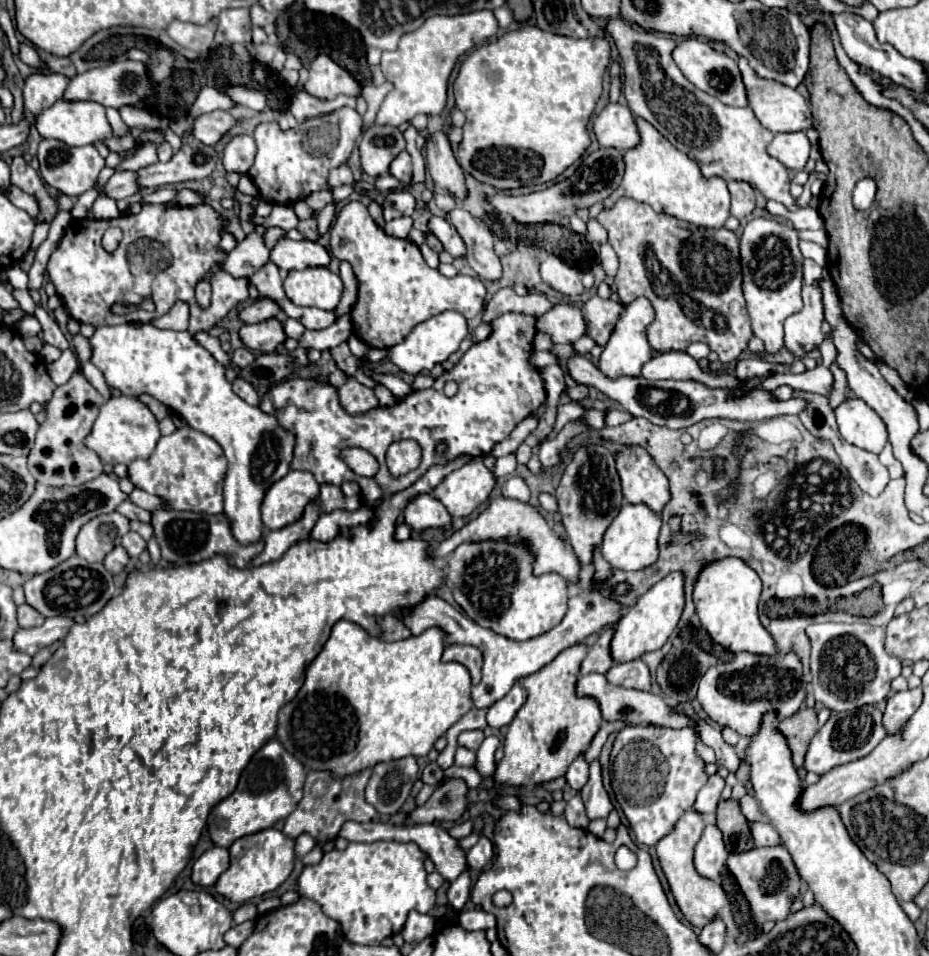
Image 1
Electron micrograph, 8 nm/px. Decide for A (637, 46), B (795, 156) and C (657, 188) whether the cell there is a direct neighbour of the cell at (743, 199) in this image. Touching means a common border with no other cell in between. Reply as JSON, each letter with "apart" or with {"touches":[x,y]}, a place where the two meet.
{"A":{"touches":[744,181]},"B":"apart","C":{"touches":[730,197]}}

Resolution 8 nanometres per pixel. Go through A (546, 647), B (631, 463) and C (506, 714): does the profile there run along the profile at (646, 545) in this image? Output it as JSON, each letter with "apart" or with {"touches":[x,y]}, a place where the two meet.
{"A":{"touches":[605,559]},"B":{"touches":[645,505]},"C":"apart"}

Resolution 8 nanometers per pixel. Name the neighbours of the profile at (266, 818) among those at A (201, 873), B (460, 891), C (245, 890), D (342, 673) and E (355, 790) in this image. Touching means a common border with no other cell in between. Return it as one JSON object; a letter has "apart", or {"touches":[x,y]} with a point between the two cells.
{"A":{"touches":[220,846]},"B":"apart","C":{"touches":[252,833]},"D":{"touches":[291,753]},"E":{"touches":[296,805]}}

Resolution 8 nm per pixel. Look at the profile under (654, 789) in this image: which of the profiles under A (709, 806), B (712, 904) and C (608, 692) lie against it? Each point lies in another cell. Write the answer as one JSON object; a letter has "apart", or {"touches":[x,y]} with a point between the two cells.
{"A":{"touches":[698,791]},"B":{"touches":[673,826]},"C":{"touches":[662,725]}}

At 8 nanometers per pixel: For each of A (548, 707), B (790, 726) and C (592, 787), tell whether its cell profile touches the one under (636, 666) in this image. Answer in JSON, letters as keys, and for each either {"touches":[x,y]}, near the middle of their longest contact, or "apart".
{"A":"apart","B":"apart","C":"apart"}

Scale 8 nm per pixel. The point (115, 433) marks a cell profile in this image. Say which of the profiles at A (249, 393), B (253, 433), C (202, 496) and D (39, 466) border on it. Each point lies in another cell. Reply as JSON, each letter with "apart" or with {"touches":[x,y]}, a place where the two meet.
{"A":"apart","B":{"touches":[129,395]},"C":{"touches":[146,457]},"D":{"touches":[89,433]}}

